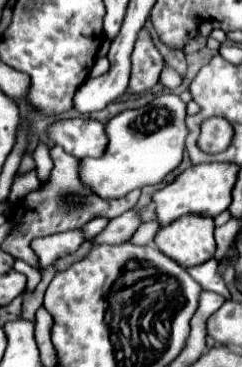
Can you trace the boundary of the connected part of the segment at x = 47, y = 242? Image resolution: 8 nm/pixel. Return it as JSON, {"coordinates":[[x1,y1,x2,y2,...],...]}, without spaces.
{"coordinates":[[65,231,59,235,51,235,51,237,41,237,41,239,33,239,31,241,31,249,39,259,39,271,47,269,49,265,53,265,57,259,75,253,81,243,83,243,83,233,81,231]]}

